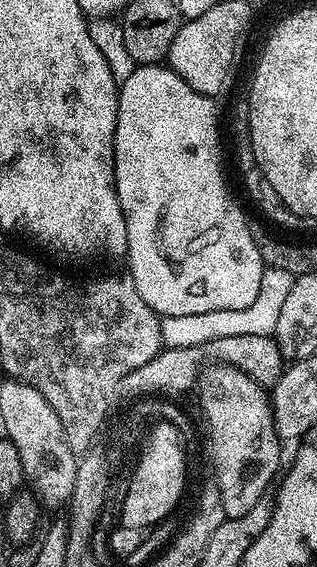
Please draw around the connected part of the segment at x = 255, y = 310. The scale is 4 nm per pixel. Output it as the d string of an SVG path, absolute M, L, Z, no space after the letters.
M266 266L260 280L260 292L256 292L256 300L248 304L248 308L228 308L216 312L204 312L192 316L168 316L162 318L162 345L167 350L172 348L192 348L203 346L206 342L220 340L224 336L264 336L273 335L276 320L284 305L288 292L292 292L295 275L284 272L284 268Z

